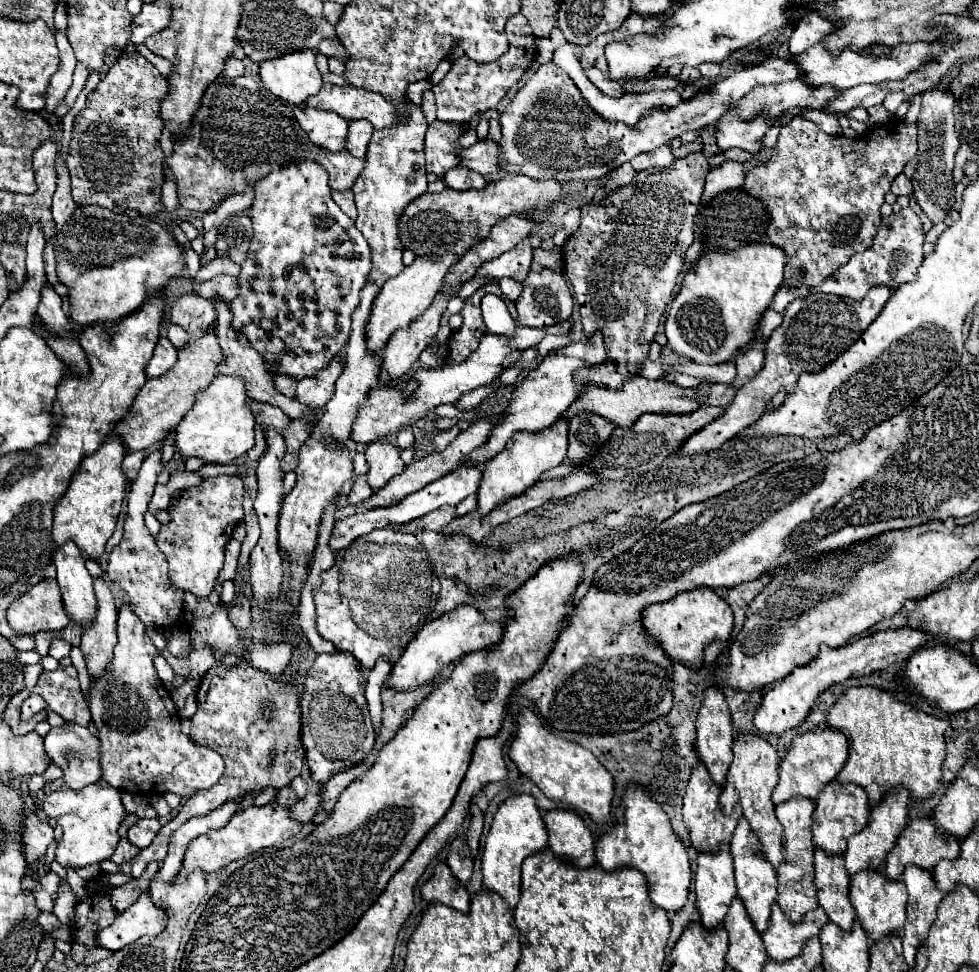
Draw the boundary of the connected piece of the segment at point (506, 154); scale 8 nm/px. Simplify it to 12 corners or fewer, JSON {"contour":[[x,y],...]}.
{"contour":[[768,58],[636,126],[592,112],[548,62],[498,122],[498,164],[536,180],[602,178],[702,130],[754,86]]}

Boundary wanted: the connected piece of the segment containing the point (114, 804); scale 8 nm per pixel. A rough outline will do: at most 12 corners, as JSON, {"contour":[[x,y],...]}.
{"contour":[[100,780],[40,804],[62,826],[56,862],[80,870],[110,858],[126,818]]}

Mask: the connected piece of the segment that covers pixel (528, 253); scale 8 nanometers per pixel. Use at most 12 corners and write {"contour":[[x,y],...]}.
{"contour":[[524,238],[510,252],[486,262],[476,276],[524,282],[532,246]]}

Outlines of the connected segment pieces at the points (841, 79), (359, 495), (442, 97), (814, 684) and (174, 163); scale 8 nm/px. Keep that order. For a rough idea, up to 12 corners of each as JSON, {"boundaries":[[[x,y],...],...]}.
{"boundaries":[[[914,42],[876,58],[822,44],[800,56],[800,62],[806,86],[842,92],[858,84],[904,80],[944,46]],[[360,476],[348,496],[350,506],[358,506],[372,490],[366,476]],[[510,18],[510,48],[478,64],[462,56],[432,88],[438,120],[462,124],[496,108],[528,70],[534,36]],[[878,630],[822,646],[762,698],[754,726],[784,734],[818,694],[906,662],[928,634]],[[214,80],[166,160],[180,206],[212,212],[304,160],[348,190],[364,160],[314,146],[294,104]]]}

